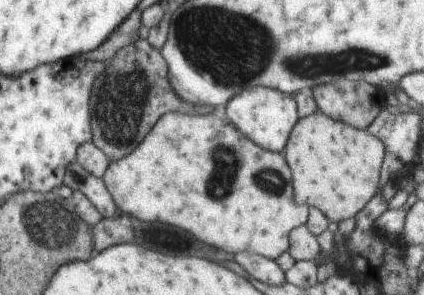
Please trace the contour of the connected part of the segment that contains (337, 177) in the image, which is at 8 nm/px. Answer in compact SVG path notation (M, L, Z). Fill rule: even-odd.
M320 112L299 118L290 132L282 154L291 171L293 198L298 205L318 208L330 222L355 217L379 193L381 167L385 158L385 145L367 130L358 130L348 124L328 119Z

